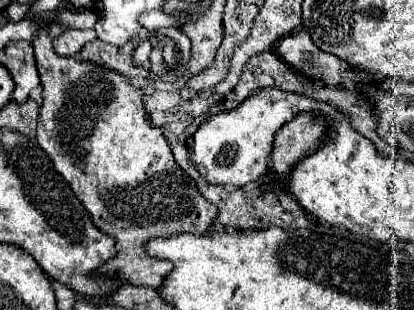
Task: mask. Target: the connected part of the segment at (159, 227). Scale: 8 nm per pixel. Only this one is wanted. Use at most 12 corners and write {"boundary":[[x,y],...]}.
{"boundary":[[31,44],[37,142],[117,256],[93,278],[159,288],[143,244],[217,208],[143,92]]}

